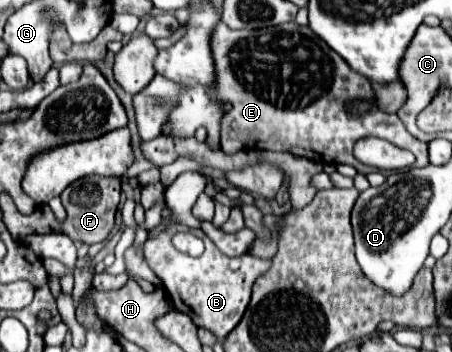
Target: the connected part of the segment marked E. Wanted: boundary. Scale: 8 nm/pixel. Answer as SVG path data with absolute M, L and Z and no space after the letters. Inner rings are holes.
M291 21L291 23L285 23L285 25L277 25L277 27L265 27L263 31L261 31L261 29L255 29L255 31L239 29L239 31L235 31L235 29L229 29L227 25L221 23L219 29L215 29L215 41L211 41L211 47L213 47L213 53L215 53L215 69L217 69L217 91L219 91L219 97L225 95L225 99L229 99L227 103L231 103L231 111L229 111L229 113L223 117L223 121L221 121L221 149L223 149L223 153L233 155L233 153L245 151L245 149L287 151L287 153L293 153L293 155L299 155L299 157L307 157L307 159L317 161L317 163L323 163L323 165L349 163L349 165L353 165L359 173L369 175L369 173L375 171L375 169L371 169L371 167L367 167L365 163L361 163L359 159L355 159L353 147L355 147L355 143L357 143L359 139L373 135L373 137L381 137L381 139L385 139L385 141L389 141L389 143L393 143L393 145L397 145L397 147L401 147L401 149L409 149L409 151L415 155L415 159L417 159L417 161L415 161L415 167L425 167L425 165L429 165L429 161L427 161L427 143L423 143L423 141L411 137L411 133L407 133L407 129L405 129L404 124L396 114L388 114L381 111L381 109L377 107L377 103L375 103L375 91L373 91L371 83L369 83L365 77L359 77L359 73L351 73L351 67L343 61L343 57L339 57L333 49L327 49L327 43L321 41L321 37L317 37L309 27L301 27L301 25L297 25L297 23ZM355 99L369 101L371 107L369 107L367 111L363 111L363 113L353 115L351 109L349 109L349 105L351 105Z

